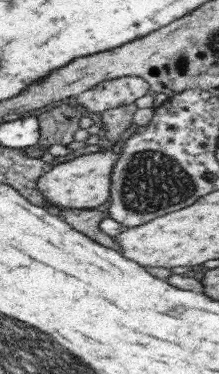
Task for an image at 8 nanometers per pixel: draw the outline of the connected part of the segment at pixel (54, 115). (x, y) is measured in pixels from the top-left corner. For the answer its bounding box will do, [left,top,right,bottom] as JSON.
[26,102,85,158]

